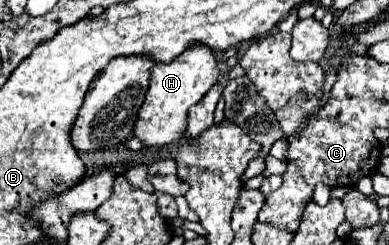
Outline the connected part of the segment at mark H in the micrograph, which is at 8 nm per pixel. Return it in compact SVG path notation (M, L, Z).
M193 45L171 63L157 63L151 71L151 85L137 113L133 135L145 147L165 147L179 141L179 133L187 127L187 111L199 103L203 95L217 83L219 69L213 51L205 45Z

